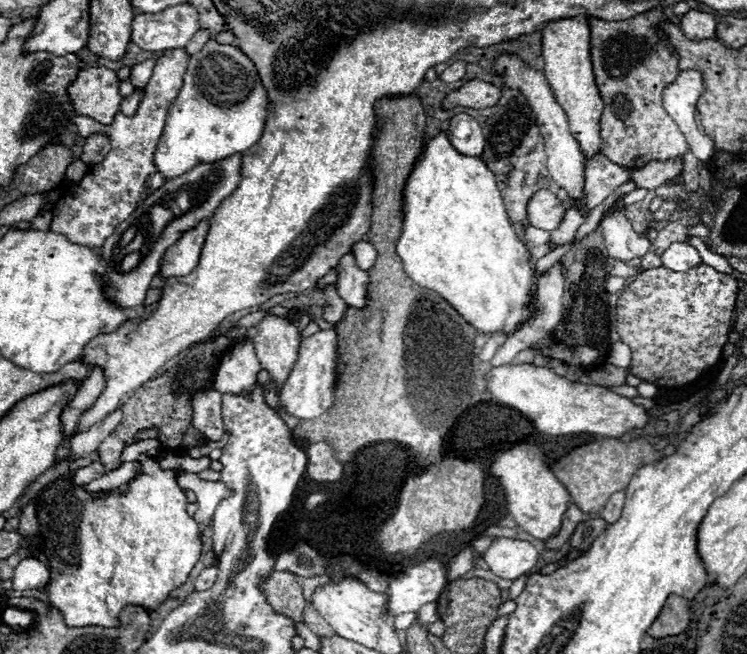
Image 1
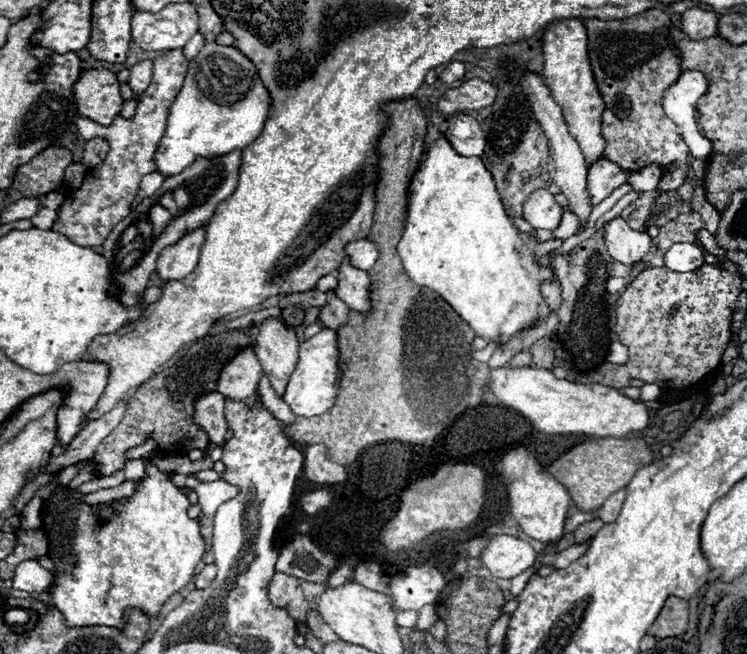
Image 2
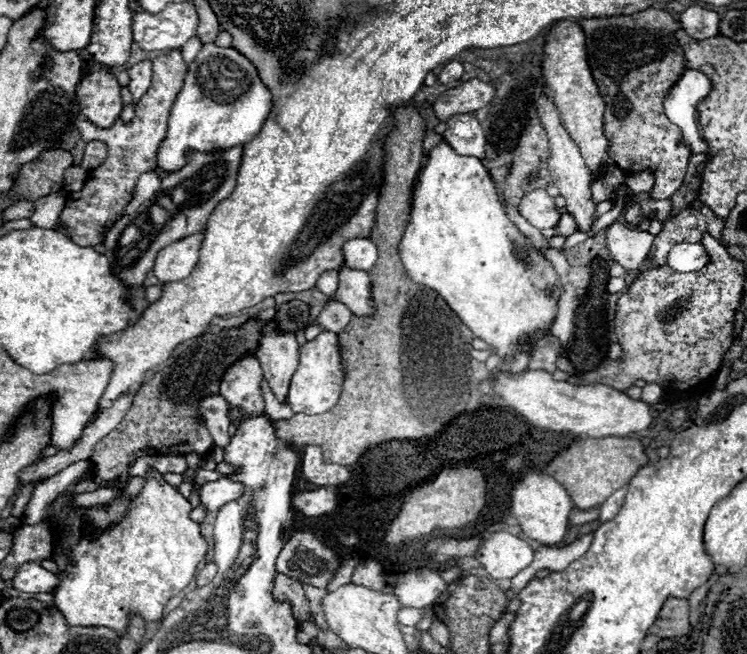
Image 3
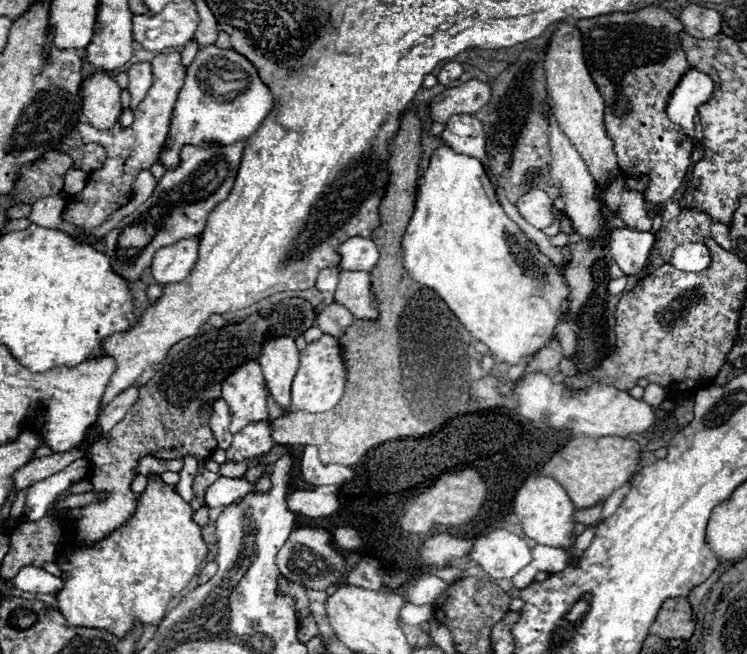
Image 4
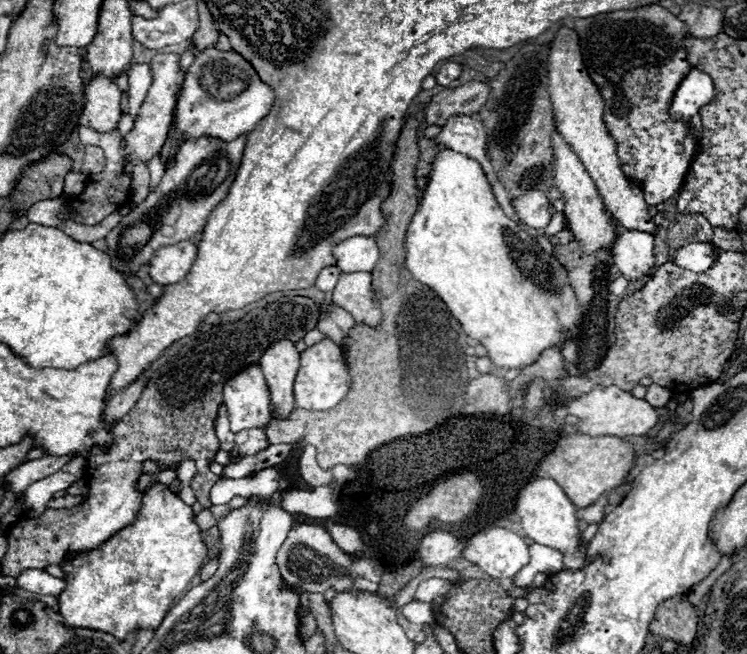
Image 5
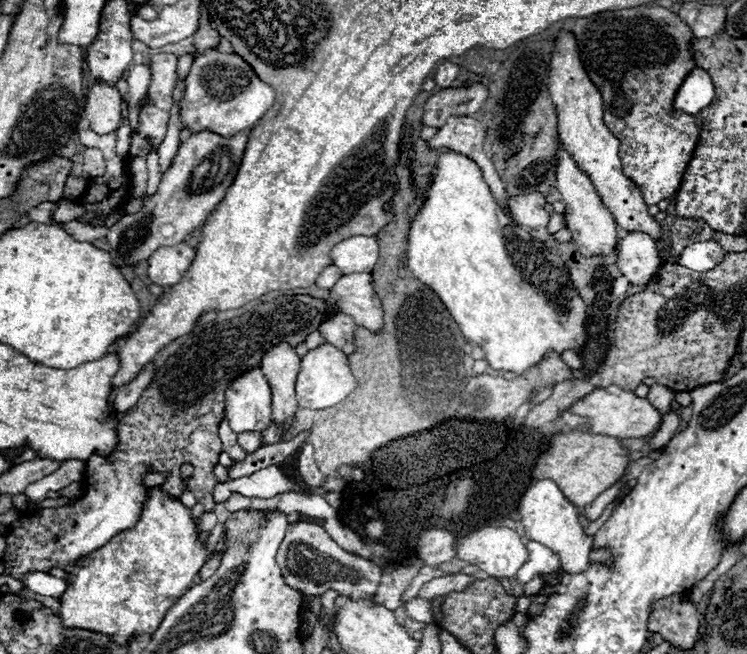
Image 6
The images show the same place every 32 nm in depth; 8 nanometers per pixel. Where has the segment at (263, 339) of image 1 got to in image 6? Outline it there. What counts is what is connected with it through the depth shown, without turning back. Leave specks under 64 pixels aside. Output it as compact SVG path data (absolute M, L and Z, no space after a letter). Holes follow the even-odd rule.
M280 342L264 354L260 368L272 390L272 420L276 424L290 424L298 410L294 384L300 370L300 358L296 350L288 342Z

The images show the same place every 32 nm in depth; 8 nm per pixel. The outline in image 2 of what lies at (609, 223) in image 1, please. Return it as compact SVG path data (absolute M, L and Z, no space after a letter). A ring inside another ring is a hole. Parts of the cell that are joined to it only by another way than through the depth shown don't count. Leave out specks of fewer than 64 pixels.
M622 216L606 222L602 230L608 254L626 266L640 262L642 256L650 250L652 238L646 232L632 230Z

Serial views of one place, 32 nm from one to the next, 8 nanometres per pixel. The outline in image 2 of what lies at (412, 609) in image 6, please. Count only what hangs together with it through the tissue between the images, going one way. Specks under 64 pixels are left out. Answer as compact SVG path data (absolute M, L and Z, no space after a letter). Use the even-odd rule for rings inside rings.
M408 610L406 614L398 614L396 616L396 624L400 628L412 628L418 622L418 612L416 610Z

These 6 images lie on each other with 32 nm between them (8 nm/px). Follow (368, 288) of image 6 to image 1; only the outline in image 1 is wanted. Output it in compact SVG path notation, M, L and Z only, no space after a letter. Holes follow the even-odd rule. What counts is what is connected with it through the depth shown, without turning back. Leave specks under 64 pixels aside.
M352 252L344 254L336 266L336 290L348 306L362 308L366 304L368 294L368 272L358 268Z

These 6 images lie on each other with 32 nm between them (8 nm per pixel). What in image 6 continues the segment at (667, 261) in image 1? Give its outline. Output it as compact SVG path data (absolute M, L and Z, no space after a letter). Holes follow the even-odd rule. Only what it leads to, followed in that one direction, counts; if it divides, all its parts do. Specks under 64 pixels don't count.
M706 240L706 242L686 246L678 254L678 264L684 268L690 268L694 272L706 272L722 260L722 254L724 254L724 250L714 240Z

